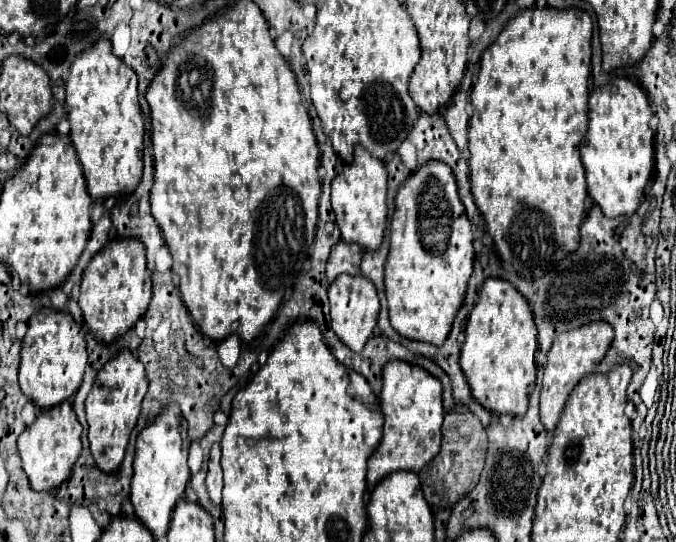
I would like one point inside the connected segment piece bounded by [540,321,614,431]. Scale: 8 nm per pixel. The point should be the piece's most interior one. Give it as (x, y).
(575, 353)

